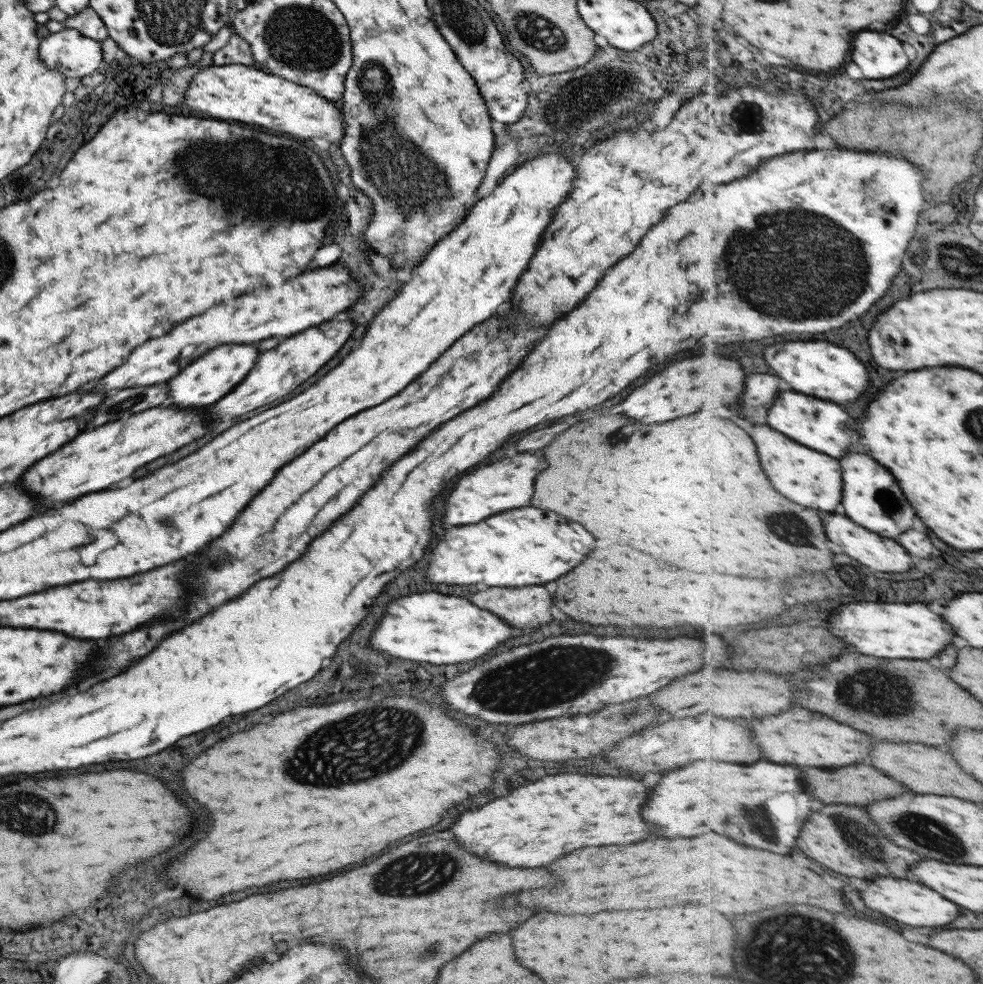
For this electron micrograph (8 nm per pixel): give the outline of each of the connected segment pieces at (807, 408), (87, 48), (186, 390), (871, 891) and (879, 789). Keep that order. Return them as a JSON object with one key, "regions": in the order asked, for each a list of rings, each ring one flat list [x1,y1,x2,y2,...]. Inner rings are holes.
{"regions":[[[789,390,781,392,777,404,773,404,767,418,769,418,769,426,777,428,779,432,785,432,785,436,809,448,817,448,819,452,833,454,833,458,843,458,849,452,851,444,857,442,857,436,855,432,851,432,851,424,849,424,851,416,839,404,805,396,801,392,789,392]],[[64,28,41,38,39,60,64,78,81,78,97,71,103,62,100,41,91,40,73,28]],[[233,344,233,348,217,346,215,352,209,350,205,356,197,358,187,368,183,368,171,382,167,382,167,404,185,408,185,410,213,404,215,400,225,396,237,382,241,382,245,378,245,374,251,370,255,358,257,358,257,350,253,346]],[[889,876,877,878,877,880,867,880,867,886,861,888,861,896,869,908,879,910,881,914,891,916,891,918,911,924,911,926,943,926,943,924,953,922,959,916,957,904,953,904,951,900,945,900,935,890,931,890,919,882,911,882,911,880,897,880,897,878,889,878]],[[859,764,859,766,841,768,839,772,837,770,823,770,823,768,807,768,803,772,803,776,805,776,807,788,813,792,813,796,823,800,825,804,839,804,839,802,843,802,843,804,865,806,865,804,871,804,871,802,875,802,879,798,887,798,887,796,905,792,905,788,901,784,897,784,897,780,877,772,873,766]]]}

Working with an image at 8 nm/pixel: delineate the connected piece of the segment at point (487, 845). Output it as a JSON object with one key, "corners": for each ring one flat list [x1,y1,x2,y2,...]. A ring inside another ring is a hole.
{"corners":[[557,774,519,786,473,812,461,812,449,832,463,850,481,860,509,868,537,868,583,846,643,840,651,832,639,816,643,802,645,786,629,778]]}

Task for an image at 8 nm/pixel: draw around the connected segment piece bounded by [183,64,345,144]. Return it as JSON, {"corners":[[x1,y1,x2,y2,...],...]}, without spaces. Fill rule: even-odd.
{"corners":[[227,64,205,67,189,80,187,90,183,92,183,104,189,110,205,112,211,118,221,120,239,120,247,124,257,124,273,132,291,134,297,138,319,138,339,144,343,134,343,116,338,103,321,98,317,92,307,86,299,86,283,80,279,76,257,67,257,70,242,64]]}

